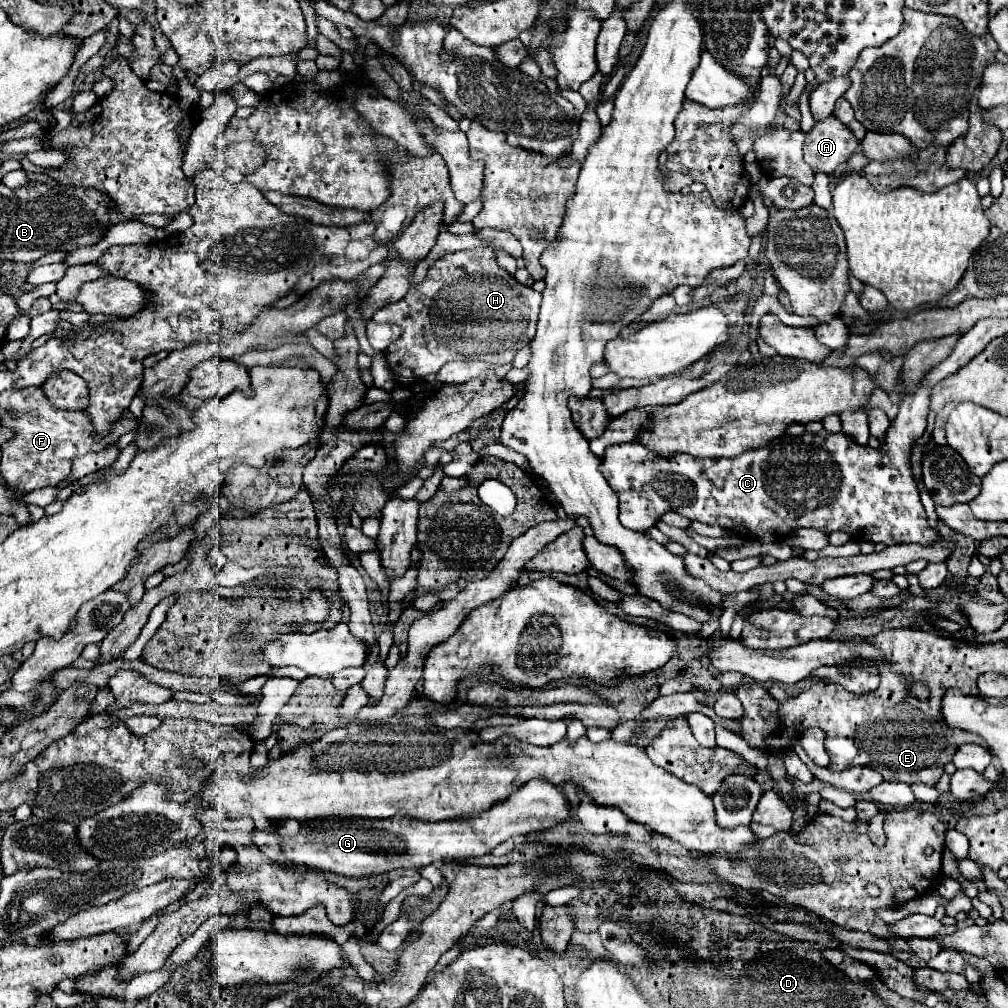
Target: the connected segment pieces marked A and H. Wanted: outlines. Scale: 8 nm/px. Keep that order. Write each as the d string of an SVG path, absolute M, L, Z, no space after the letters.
M828 116L806 134L804 162L814 174L824 172L830 176L854 154L856 146L856 136L842 122L836 122L836 116Z
M490 248L464 250L464 254L480 254L480 260L488 260L488 274L484 274L486 266L480 266L478 278L474 274L474 278L468 280L466 270L462 278L458 274L458 278L450 280L450 268L446 268L446 264L432 266L426 286L412 286L402 300L376 312L378 322L396 324L404 330L400 340L384 350L386 364L400 384L412 384L414 380L436 374L446 362L456 358L486 360L496 356L496 364L510 364L516 352L536 334L542 294L522 286L500 268Z

